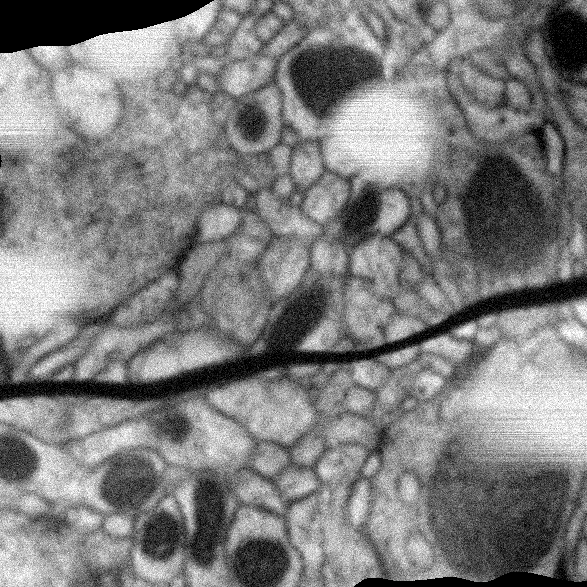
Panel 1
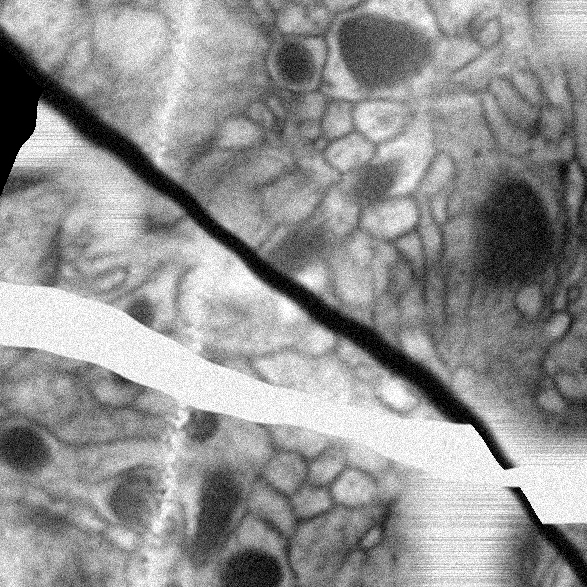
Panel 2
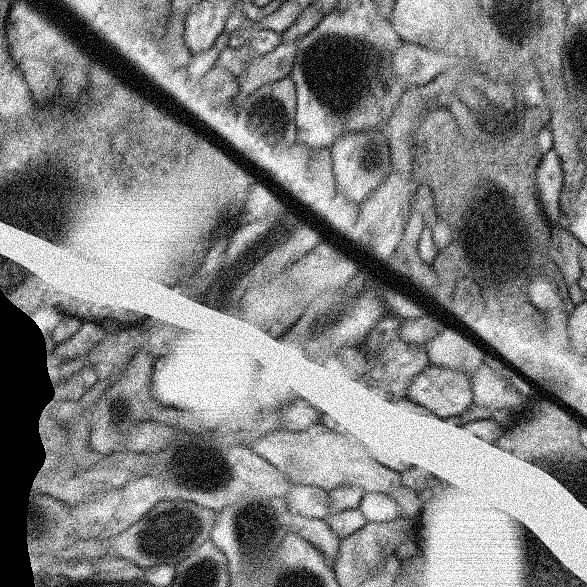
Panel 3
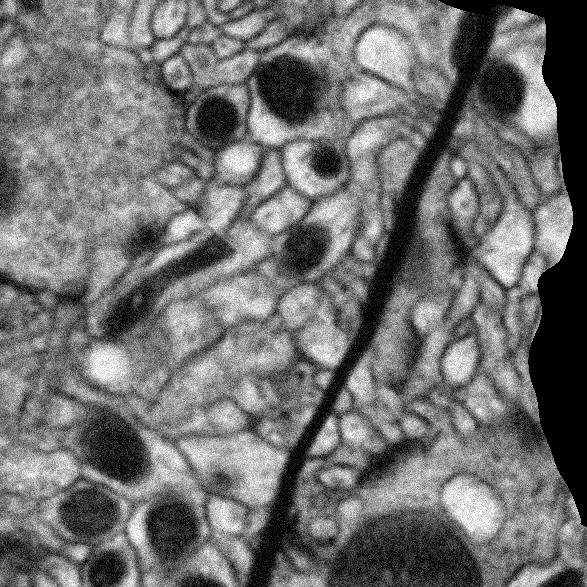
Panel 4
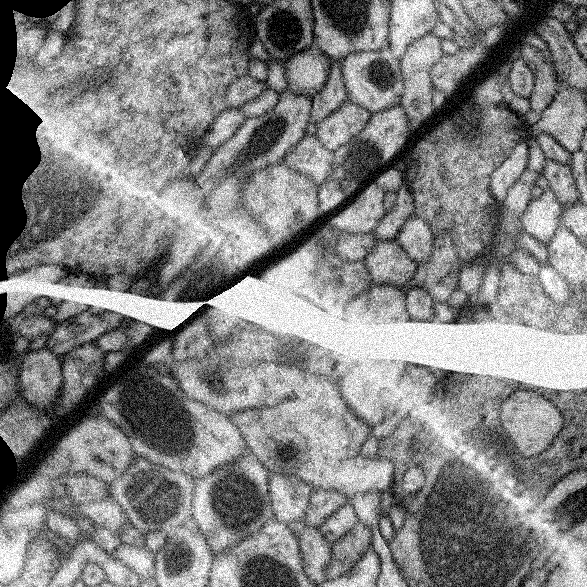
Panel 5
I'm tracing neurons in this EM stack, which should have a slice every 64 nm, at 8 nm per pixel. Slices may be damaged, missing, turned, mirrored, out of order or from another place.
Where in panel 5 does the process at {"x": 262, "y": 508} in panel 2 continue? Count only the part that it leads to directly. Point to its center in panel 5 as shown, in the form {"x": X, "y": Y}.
{"x": 317, "y": 551}

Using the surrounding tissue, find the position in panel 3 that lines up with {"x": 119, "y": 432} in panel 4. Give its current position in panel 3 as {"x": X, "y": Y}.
{"x": 195, "y": 445}

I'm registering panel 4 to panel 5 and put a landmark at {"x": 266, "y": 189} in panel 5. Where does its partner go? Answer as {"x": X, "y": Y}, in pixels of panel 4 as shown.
{"x": 216, "y": 291}

